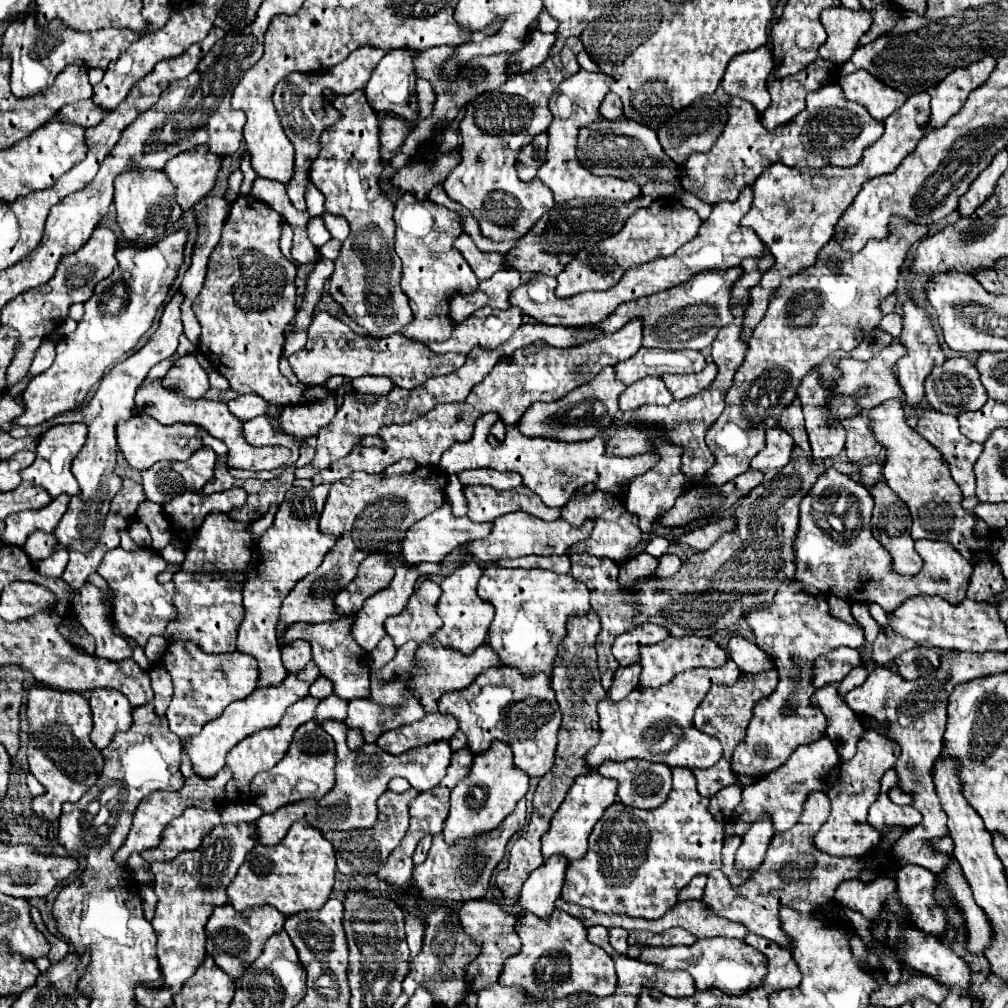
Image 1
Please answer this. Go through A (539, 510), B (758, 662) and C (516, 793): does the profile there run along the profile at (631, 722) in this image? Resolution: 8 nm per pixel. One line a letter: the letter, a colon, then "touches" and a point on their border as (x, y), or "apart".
A: apart
B: touches (735, 664)
C: apart

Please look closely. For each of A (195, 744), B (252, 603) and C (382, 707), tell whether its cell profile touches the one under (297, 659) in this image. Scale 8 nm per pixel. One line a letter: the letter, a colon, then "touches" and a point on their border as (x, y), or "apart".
A: touches (300, 669)
B: touches (282, 661)
C: apart

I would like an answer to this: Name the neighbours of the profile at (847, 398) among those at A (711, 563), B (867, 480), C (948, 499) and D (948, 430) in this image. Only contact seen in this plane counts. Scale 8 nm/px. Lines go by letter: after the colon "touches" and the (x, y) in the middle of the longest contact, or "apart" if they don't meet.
A: touches (829, 410)
B: apart
C: touches (886, 402)
D: apart

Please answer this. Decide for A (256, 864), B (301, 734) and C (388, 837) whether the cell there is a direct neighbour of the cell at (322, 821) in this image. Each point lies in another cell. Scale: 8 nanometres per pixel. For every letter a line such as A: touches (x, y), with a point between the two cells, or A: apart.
A: touches (288, 831)
B: touches (334, 779)
C: touches (360, 827)

